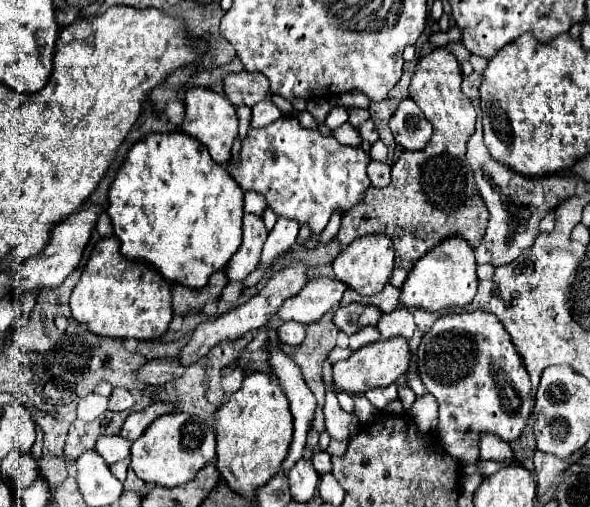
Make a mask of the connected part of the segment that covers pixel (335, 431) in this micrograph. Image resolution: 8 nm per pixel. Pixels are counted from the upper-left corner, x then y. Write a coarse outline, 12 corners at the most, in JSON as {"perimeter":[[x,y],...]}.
{"perimeter":[[324,362],[326,432],[348,440],[358,432],[360,420],[340,408],[332,370]]}

